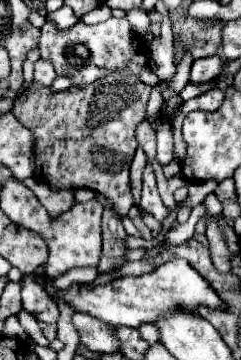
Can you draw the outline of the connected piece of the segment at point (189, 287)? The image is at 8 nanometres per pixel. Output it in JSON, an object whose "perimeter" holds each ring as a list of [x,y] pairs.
{"perimeter":[[[172,259],[168,263],[158,265],[150,273],[142,273],[138,277],[120,277],[112,279],[106,285],[86,285],[86,283],[74,283],[68,289],[56,291],[52,295],[54,299],[62,299],[68,303],[74,311],[88,313],[90,317],[96,317],[100,321],[106,321],[110,325],[126,325],[126,327],[138,327],[140,323],[152,323],[160,313],[168,309],[190,309],[196,311],[198,305],[210,305],[210,309],[224,309],[224,303],[220,297],[212,291],[212,287],[198,275],[196,269],[188,265],[184,259]]]}

